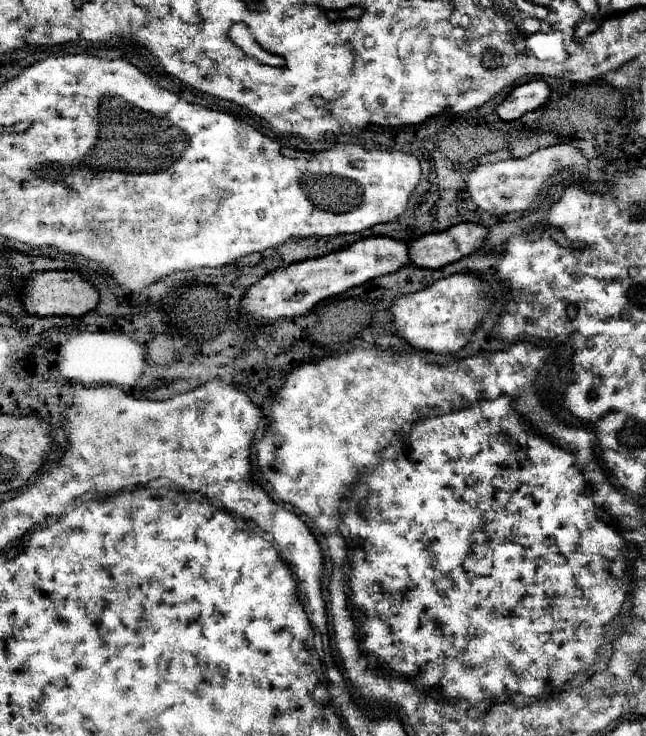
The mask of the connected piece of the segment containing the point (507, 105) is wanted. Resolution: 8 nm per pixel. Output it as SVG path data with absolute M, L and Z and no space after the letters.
M536 79L512 89L512 93L496 107L496 113L504 121L516 121L524 113L542 107L550 97L550 87L546 81Z

